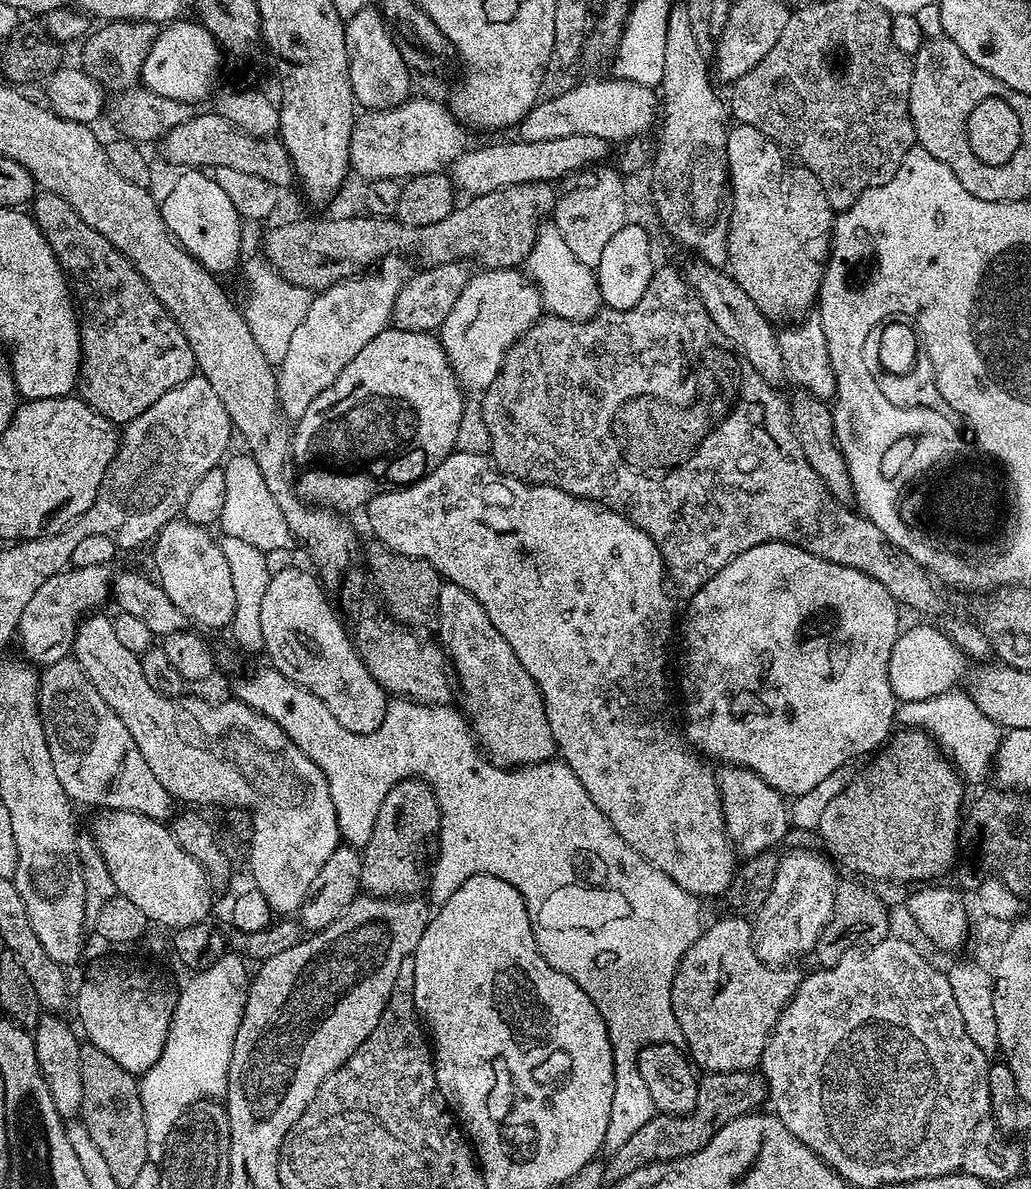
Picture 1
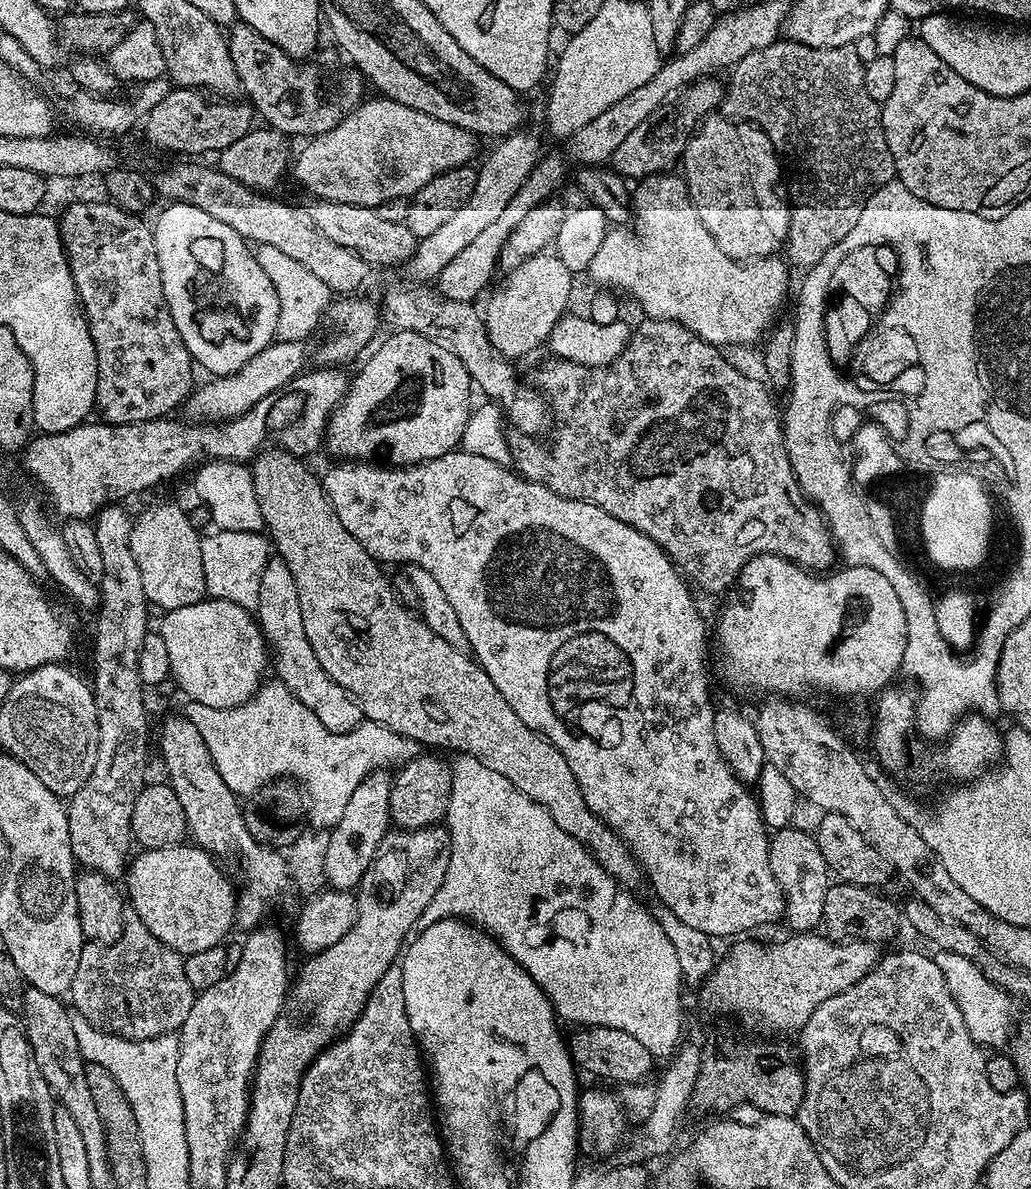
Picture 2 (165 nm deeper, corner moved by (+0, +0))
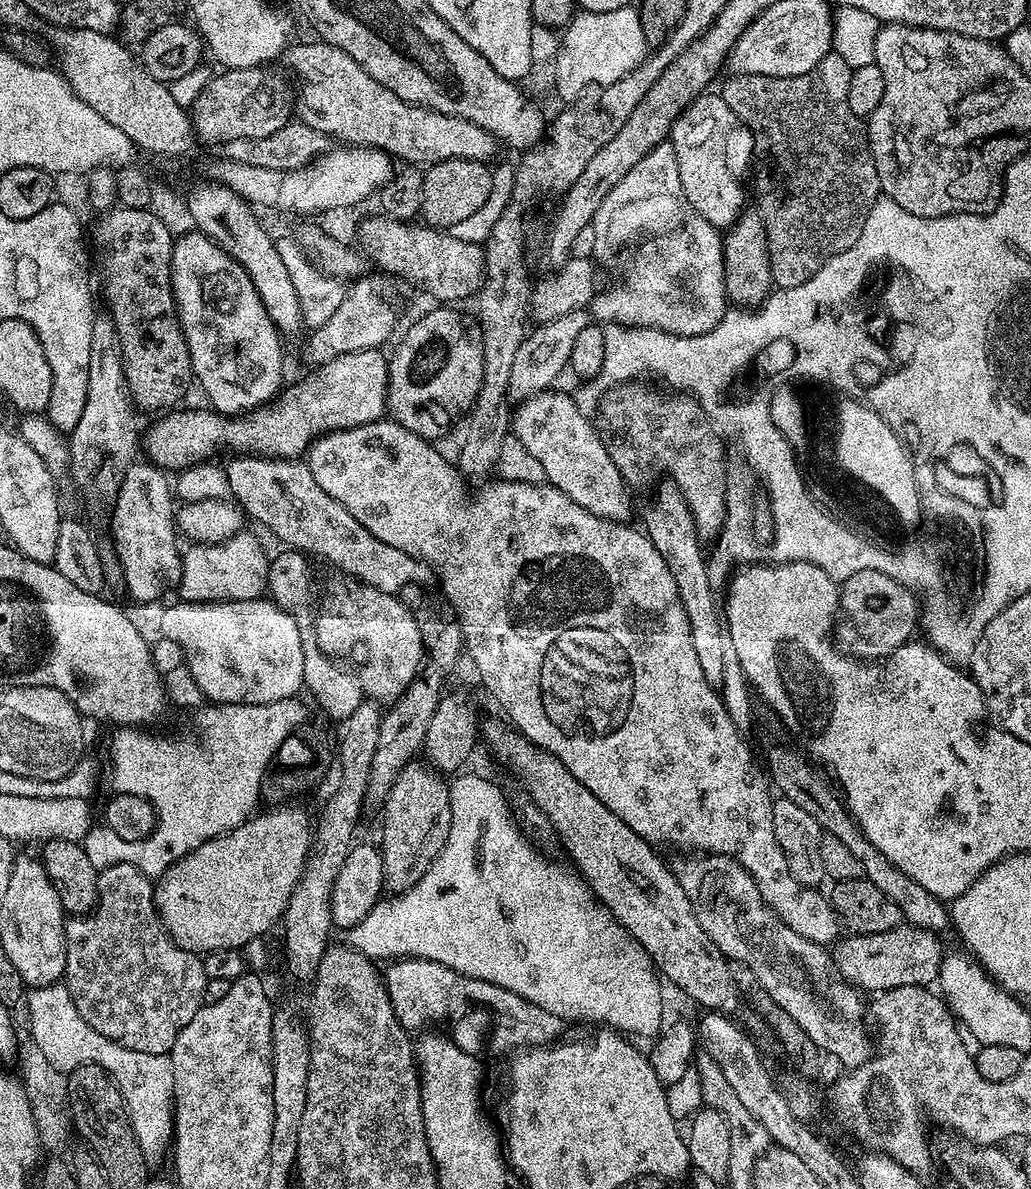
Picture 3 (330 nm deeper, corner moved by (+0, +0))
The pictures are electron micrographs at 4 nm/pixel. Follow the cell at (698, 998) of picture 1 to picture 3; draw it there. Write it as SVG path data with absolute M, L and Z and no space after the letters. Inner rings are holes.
M901 926L882 934L852 934L847 938L849 940L841 939L834 948L834 968L845 984L851 984L853 988L865 993L879 994L902 986L922 988L937 983L942 959L941 937L937 933Z

